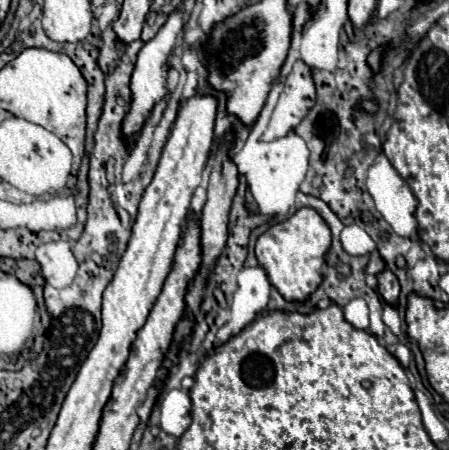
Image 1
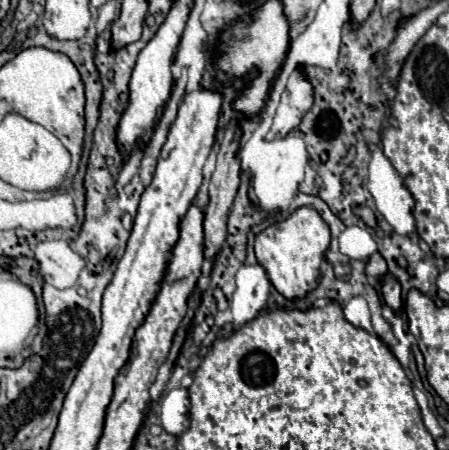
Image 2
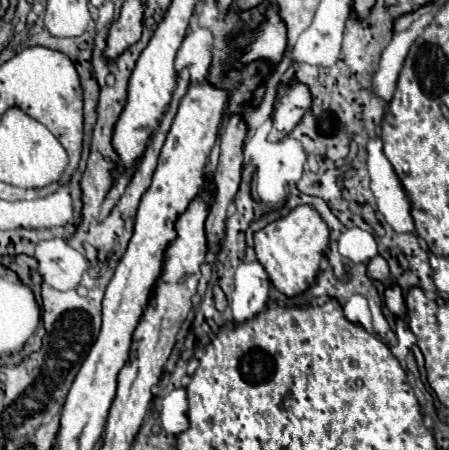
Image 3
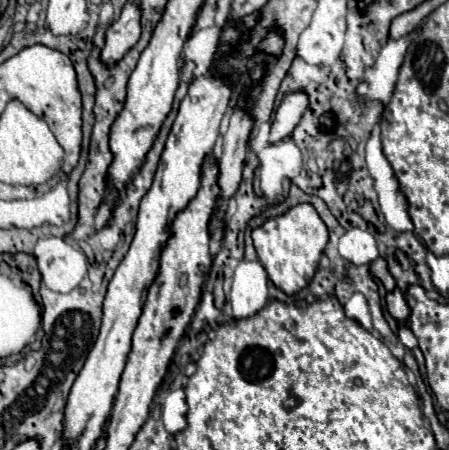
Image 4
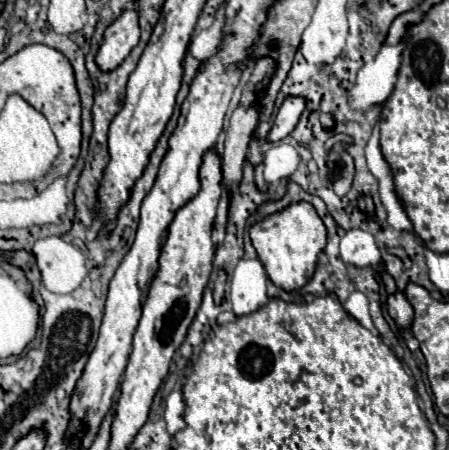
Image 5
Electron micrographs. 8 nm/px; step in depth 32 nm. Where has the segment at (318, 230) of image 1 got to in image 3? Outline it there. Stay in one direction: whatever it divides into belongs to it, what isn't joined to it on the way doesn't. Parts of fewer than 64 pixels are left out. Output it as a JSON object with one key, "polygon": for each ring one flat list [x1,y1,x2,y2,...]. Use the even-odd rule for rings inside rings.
{"polygon":[[296,206,288,216,266,224,262,230,254,232,254,250,258,262,268,272,270,282,286,296,296,296,304,292,318,274,320,258,330,242,330,232,320,214,312,206]]}

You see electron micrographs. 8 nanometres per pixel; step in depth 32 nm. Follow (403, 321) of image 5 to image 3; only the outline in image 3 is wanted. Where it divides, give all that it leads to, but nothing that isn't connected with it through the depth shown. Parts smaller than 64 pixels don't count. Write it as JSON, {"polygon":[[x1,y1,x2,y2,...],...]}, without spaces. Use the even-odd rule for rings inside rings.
{"polygon":[[392,284,392,288,386,288,384,300,386,300,388,310,390,310,396,318,404,318,404,316,406,316,406,304,404,304,402,290,400,290,398,284]]}

